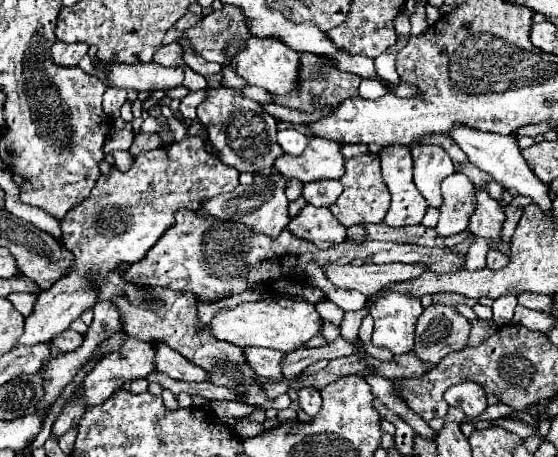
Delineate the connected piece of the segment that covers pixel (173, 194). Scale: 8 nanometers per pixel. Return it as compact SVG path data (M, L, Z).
M186 135L180 143L172 143L146 155L138 155L128 173L112 169L110 177L100 175L90 199L80 203L66 215L62 225L64 247L74 253L74 265L68 275L54 283L48 291L42 291L34 313L26 317L26 327L18 345L36 345L54 339L54 335L66 331L82 311L92 309L98 301L94 291L94 277L116 271L122 263L132 265L140 261L146 251L158 241L158 235L174 223L174 211L178 207L198 209L202 199L228 193L238 187L238 171L224 165L218 157L206 153L202 137Z

